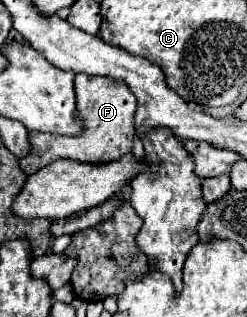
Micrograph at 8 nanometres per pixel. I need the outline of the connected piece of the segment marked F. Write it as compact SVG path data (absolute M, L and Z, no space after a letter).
M91 75L75 77L75 93L77 93L77 117L83 121L83 131L72 137L29 131L31 153L19 159L19 167L23 169L25 175L31 175L57 159L71 159L79 163L99 165L117 161L119 157L131 151L135 137L135 125L133 125L133 115L137 107L137 101L133 99L135 95L131 95L131 91L123 87L123 83Z

